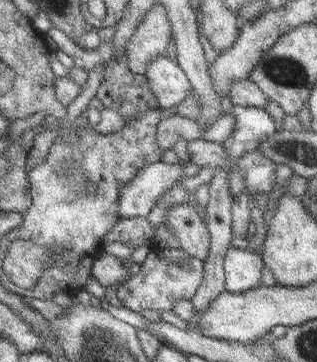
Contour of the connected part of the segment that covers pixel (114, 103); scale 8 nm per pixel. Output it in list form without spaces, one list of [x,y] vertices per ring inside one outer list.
[[[126,54],[115,57],[106,65],[97,99],[104,107],[118,112],[124,121],[138,118],[159,107],[146,76],[138,75],[130,69]]]

